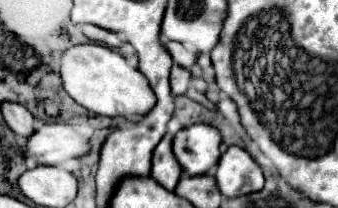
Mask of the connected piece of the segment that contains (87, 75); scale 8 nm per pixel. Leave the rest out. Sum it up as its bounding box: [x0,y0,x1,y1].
[59,44,155,116]

